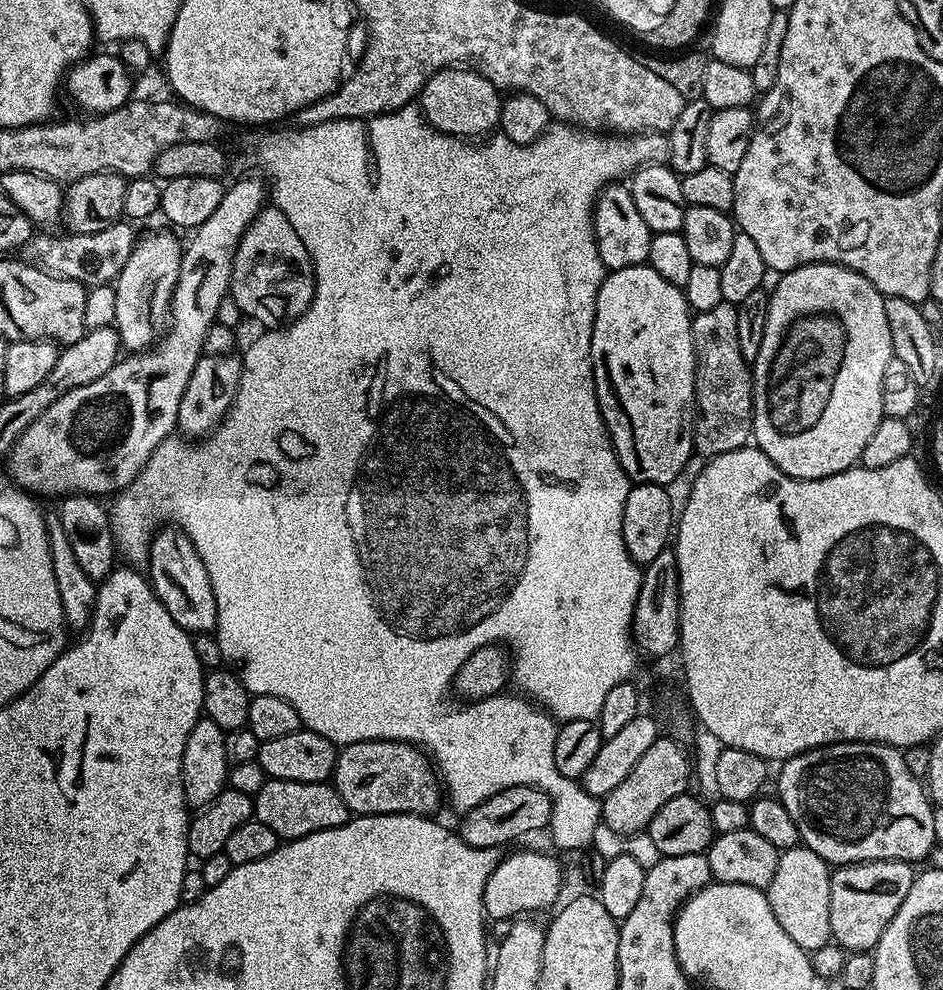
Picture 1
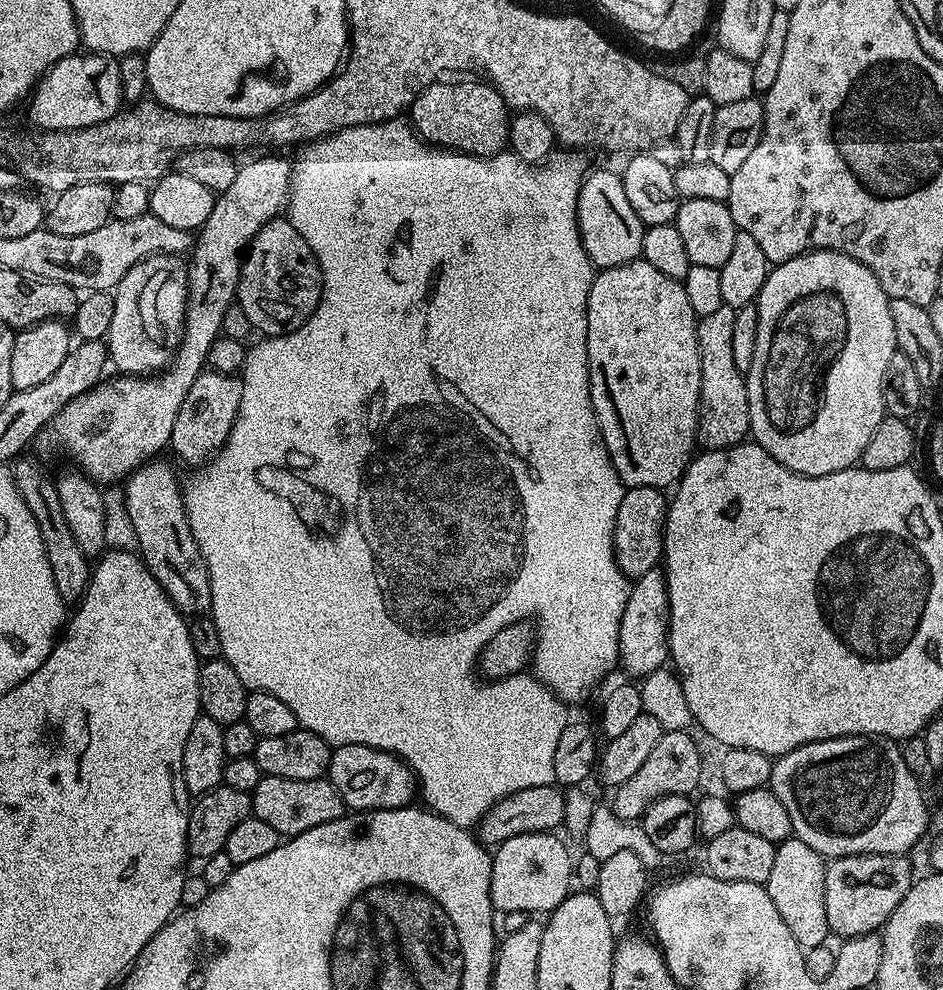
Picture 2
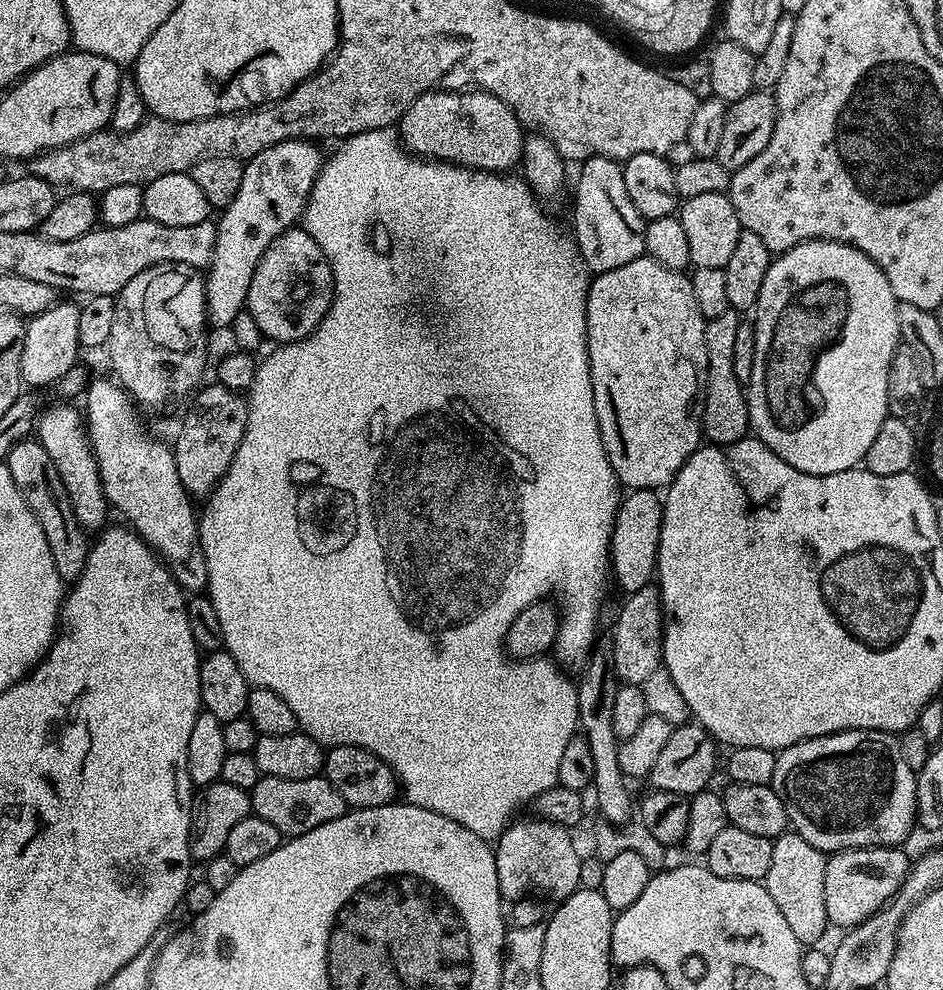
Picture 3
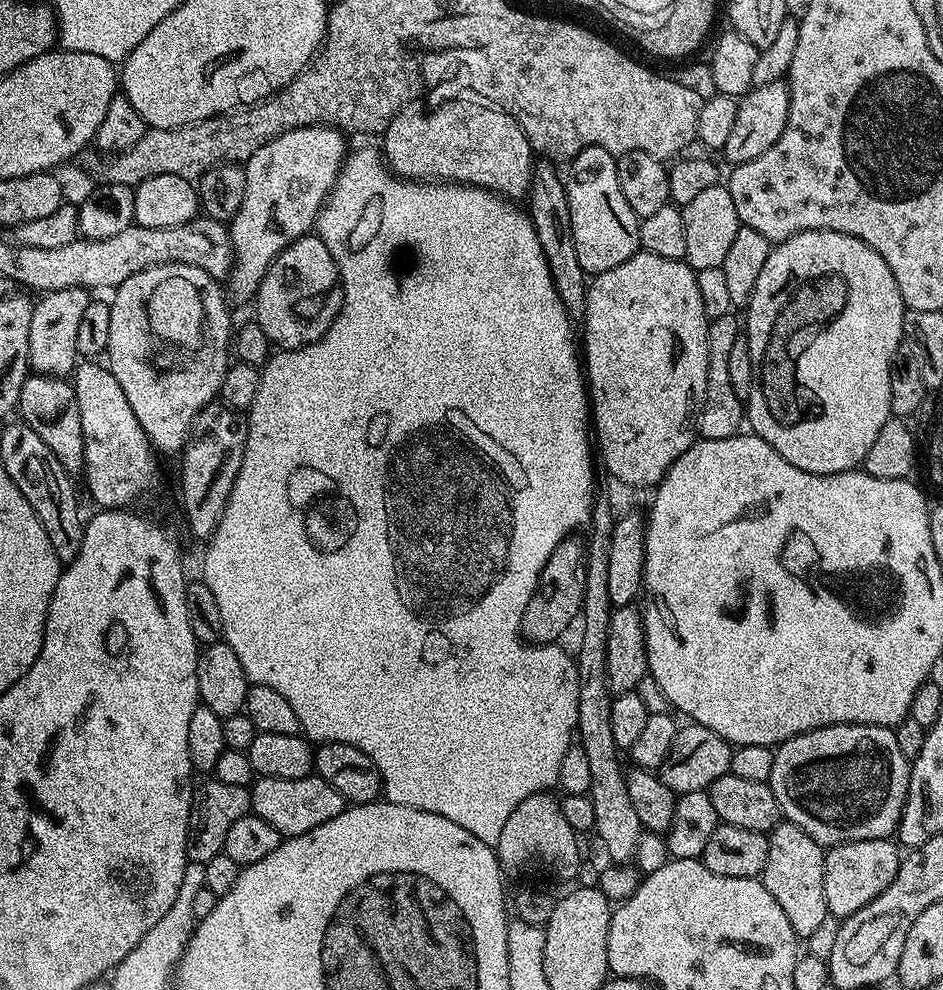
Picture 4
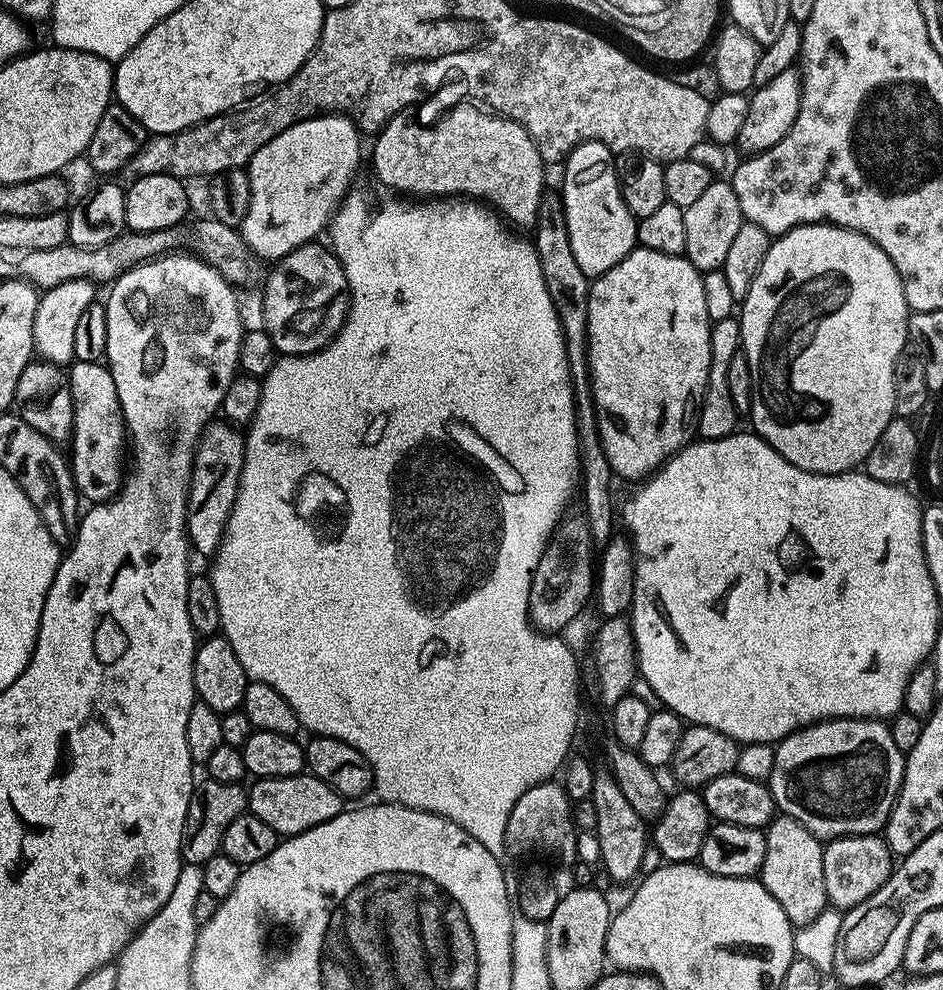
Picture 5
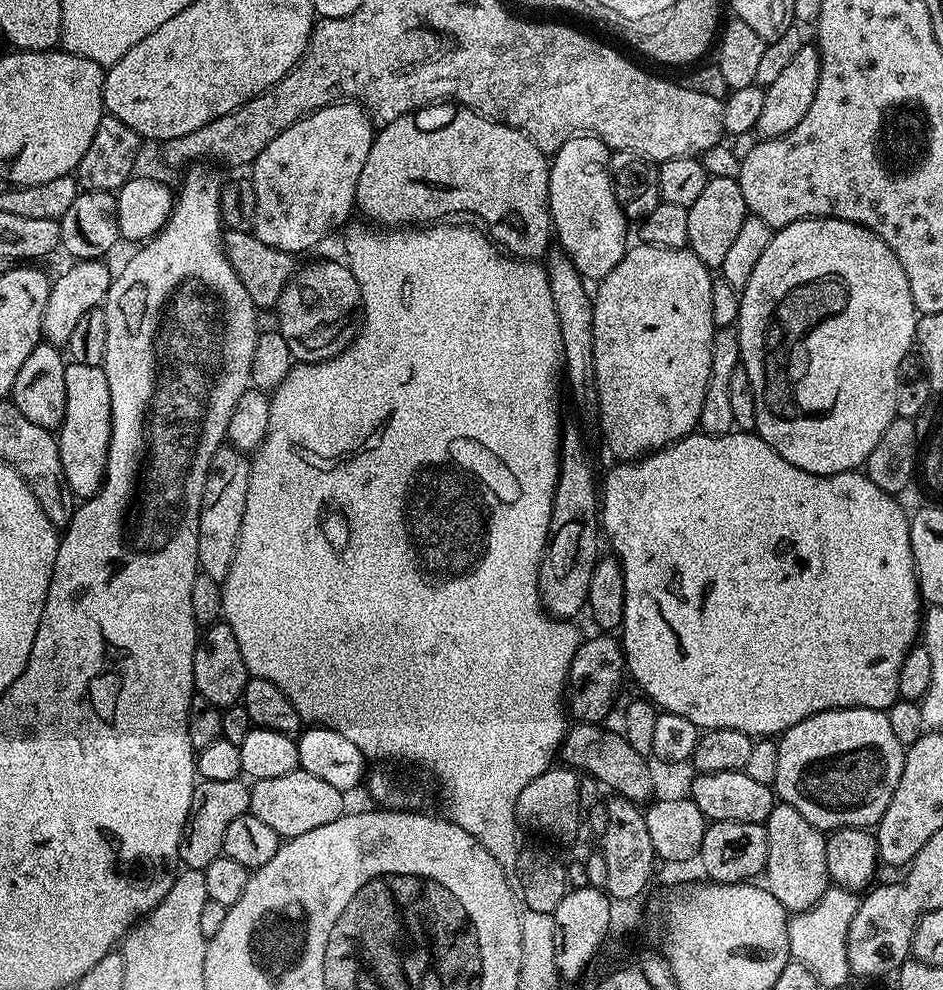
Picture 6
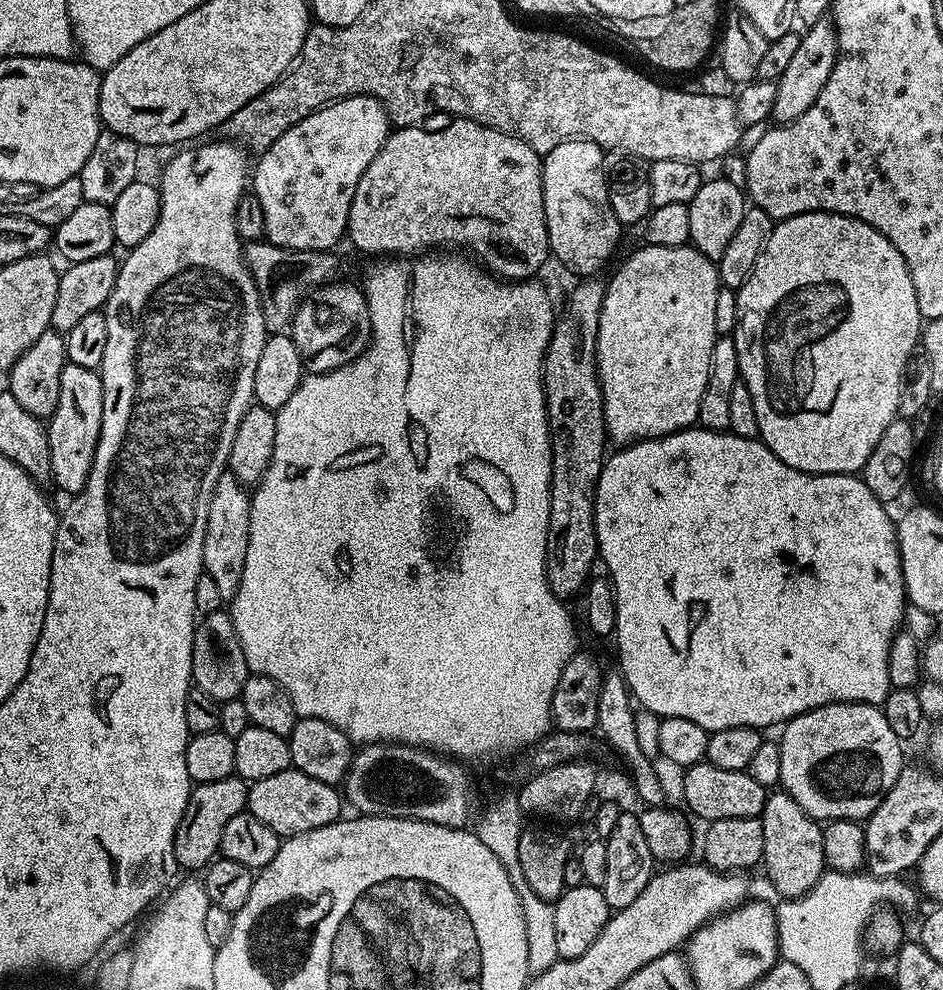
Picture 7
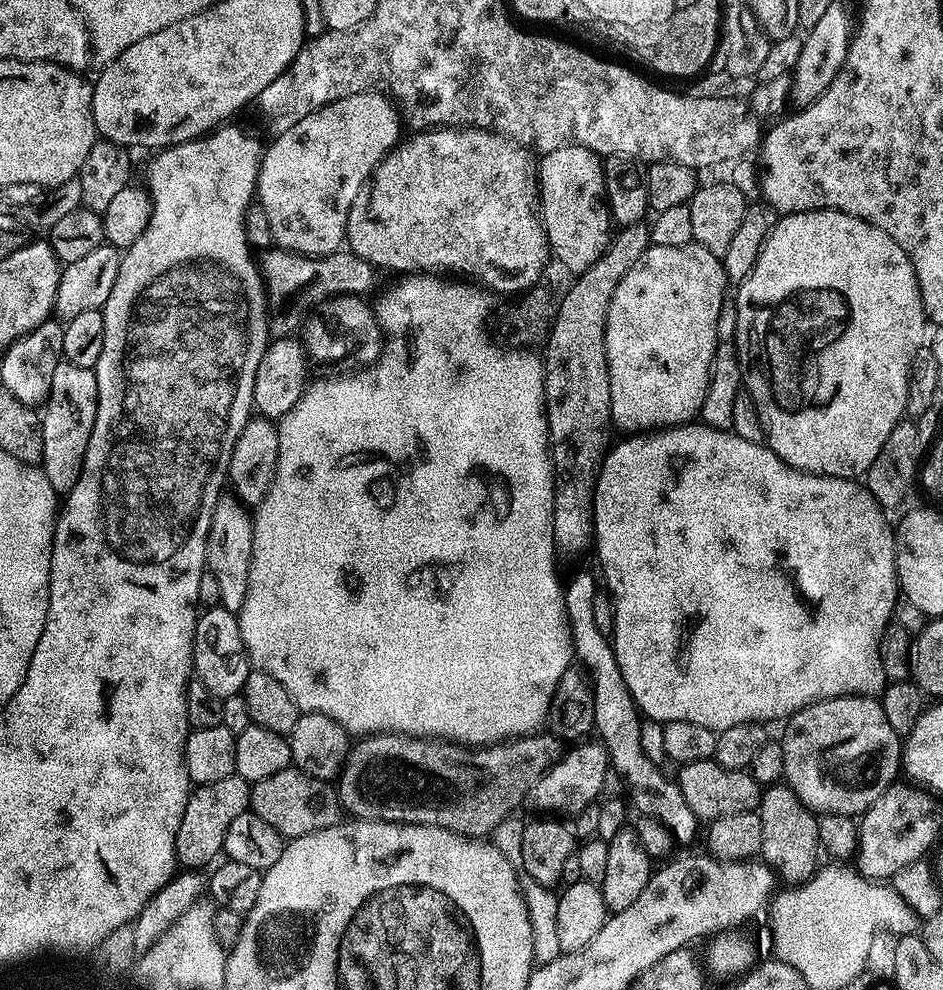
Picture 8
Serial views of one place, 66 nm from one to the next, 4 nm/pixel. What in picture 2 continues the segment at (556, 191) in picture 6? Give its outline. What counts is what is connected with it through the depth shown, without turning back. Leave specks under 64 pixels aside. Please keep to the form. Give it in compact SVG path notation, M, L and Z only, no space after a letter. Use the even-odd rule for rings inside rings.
M600 168L597 172L589 171L584 183L580 185L580 201L576 207L576 217L580 227L582 246L590 258L593 269L603 270L629 264L637 259L642 250L642 238L646 225L634 214L626 198L626 186L619 171L611 172Z

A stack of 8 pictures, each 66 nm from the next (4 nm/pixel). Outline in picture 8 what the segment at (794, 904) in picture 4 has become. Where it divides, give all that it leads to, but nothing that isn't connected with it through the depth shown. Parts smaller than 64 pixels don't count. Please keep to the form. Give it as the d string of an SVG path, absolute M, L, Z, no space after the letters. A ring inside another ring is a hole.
M781 782L763 789L758 811L762 818L762 860L770 868L788 878L787 883L795 886L804 883L816 873L816 852L821 851L818 838L818 816L807 808L789 788Z

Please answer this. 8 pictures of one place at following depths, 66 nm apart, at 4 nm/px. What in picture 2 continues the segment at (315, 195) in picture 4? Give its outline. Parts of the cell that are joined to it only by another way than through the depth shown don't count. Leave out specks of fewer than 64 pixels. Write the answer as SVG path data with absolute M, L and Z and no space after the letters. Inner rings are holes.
M260 154L257 160L249 164L241 163L236 169L234 182L216 198L214 210L210 210L210 218L206 218L204 225L198 229L198 237L187 261L188 269L188 315L184 339L176 349L176 356L163 372L155 376L121 375L120 380L109 379L101 382L86 394L74 398L52 419L50 433L52 440L58 447L64 448L68 456L77 460L79 471L101 486L107 486L117 480L123 481L133 470L141 464L147 464L153 459L155 452L167 449L172 443L174 418L178 418L178 410L182 410L182 402L190 391L190 386L205 371L208 363L208 351L214 342L222 336L224 327L222 318L226 318L226 310L237 303L236 291L240 281L240 268L244 264L244 253L247 252L252 239L271 220L277 219L288 207L288 192L292 189L291 159L283 160L280 154Z

